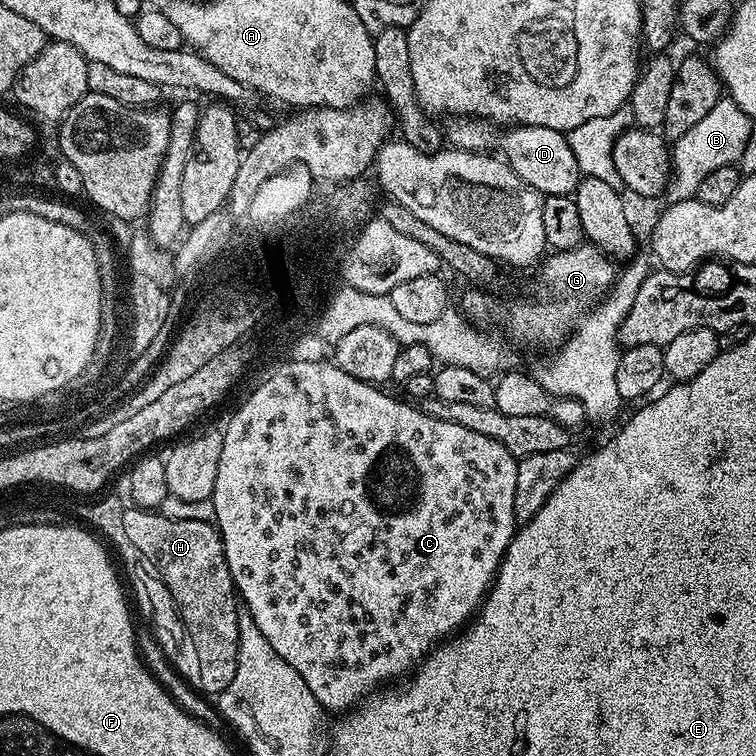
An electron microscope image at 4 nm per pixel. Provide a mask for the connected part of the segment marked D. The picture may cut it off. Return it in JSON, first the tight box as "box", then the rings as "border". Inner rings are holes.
{"box":[502,125,582,196],"border":[[[520,125],[507,129],[502,140],[503,157],[511,165],[513,170],[523,181],[534,189],[538,189],[541,195],[553,196],[554,194],[571,195],[579,184],[582,173],[574,159],[573,151],[570,150],[569,142],[565,133],[550,130],[549,127],[522,127]]]}

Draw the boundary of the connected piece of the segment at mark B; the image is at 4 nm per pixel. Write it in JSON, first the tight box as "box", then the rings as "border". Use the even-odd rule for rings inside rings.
{"box":[667,98,754,204],"border":[[[721,98],[706,114],[706,118],[694,122],[682,138],[678,138],[670,148],[672,171],[674,173],[667,189],[668,204],[677,204],[683,200],[691,200],[696,195],[698,186],[714,170],[731,164],[739,165],[742,150],[746,150],[746,142],[754,131],[753,117],[748,116],[731,98]]]}

